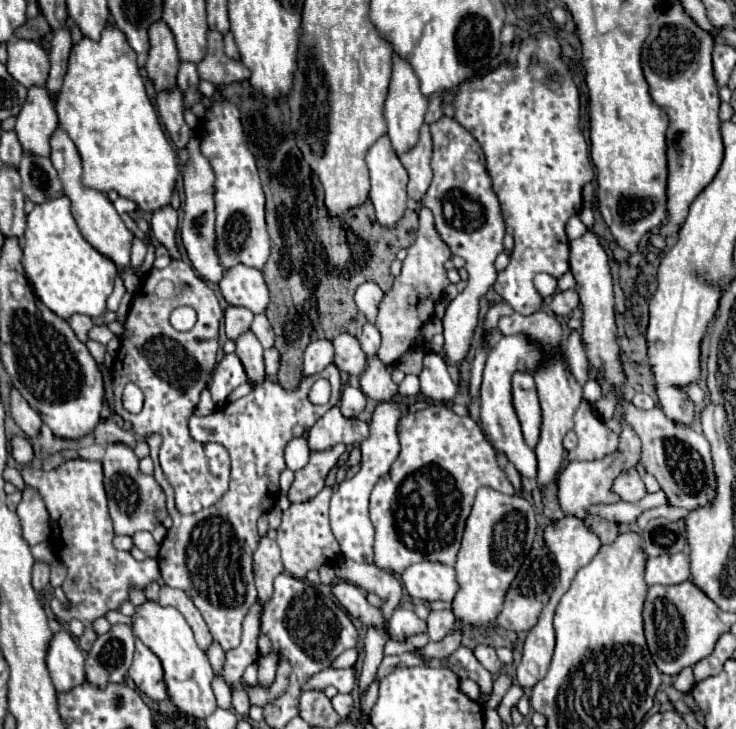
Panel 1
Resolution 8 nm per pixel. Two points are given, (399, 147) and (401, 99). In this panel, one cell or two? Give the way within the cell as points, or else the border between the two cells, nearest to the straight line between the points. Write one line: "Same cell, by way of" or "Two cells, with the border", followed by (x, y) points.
Same cell, by way of (392, 119)

